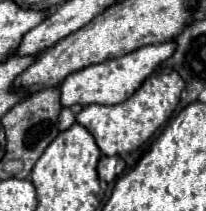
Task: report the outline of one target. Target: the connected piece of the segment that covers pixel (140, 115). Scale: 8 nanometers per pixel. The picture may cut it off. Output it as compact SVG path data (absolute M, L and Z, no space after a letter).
M175 70L155 72L143 82L143 86L129 100L113 106L89 104L77 114L77 122L93 134L99 150L105 156L129 154L137 150L141 144L145 144L157 132L157 128L169 120L169 116L175 112L179 104L181 92L183 92L183 80Z

